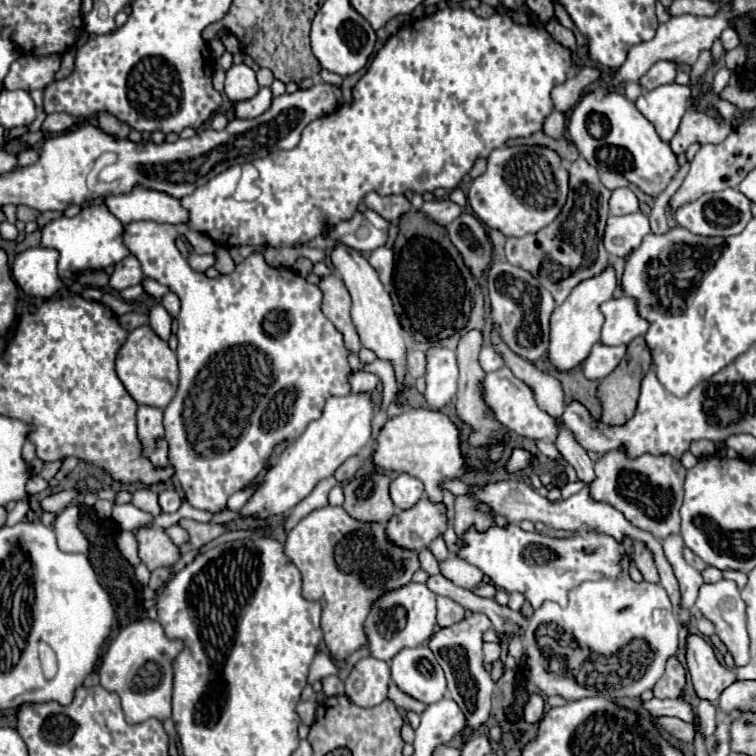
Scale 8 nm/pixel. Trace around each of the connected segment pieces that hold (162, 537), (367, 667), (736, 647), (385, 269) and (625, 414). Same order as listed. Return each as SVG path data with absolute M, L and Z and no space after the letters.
M143 527L135 533L139 541L139 557L149 571L173 567L179 561L179 547L173 545L161 527Z
M365 657L357 661L345 679L345 695L359 707L375 707L387 699L389 681L389 665L381 659Z
M721 579L719 583L713 585L703 585L699 591L699 599L697 599L697 609L703 613L703 617L707 617L713 625L715 625L715 633L719 635L719 639L727 645L729 653L735 659L735 665L743 665L749 659L749 635L747 635L747 617L745 617L745 603L739 595L739 589L733 581L725 581Z
M377 247L369 257L371 267L379 273L379 279L383 285L391 285L391 275L394 269L394 252L389 247Z
M637 337L629 343L629 351L625 355L625 359L619 363L619 367L607 375L601 385L599 385L599 399L603 403L603 423L605 425L625 425L637 409L637 399L639 399L639 387L641 387L641 379L645 377L645 373L651 367L651 353L649 353L649 345L645 341L645 337Z

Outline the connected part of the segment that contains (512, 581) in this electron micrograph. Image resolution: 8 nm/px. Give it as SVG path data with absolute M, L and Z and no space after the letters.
M509 525L491 527L485 533L471 529L465 535L465 543L467 545L461 547L459 557L479 567L499 589L523 593L533 609L539 609L543 601L557 601L561 607L565 607L569 591L579 583L605 577L617 579L623 573L623 551L611 535L603 535L603 543L585 539L583 535L573 535L571 539L553 539L541 533L527 533L519 525Z

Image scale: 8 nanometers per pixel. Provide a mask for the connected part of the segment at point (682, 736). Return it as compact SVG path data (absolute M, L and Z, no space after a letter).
M657 717L657 725L663 727L669 735L677 737L679 741L685 741L685 743L693 741L693 735L695 735L693 725L681 721L679 717Z

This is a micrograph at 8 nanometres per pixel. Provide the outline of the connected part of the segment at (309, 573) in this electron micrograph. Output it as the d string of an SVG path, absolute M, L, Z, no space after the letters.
M323 507L311 511L303 517L287 535L285 541L285 555L295 563L295 567L303 575L303 597L309 601L317 601L321 605L321 629L327 649L335 661L345 661L355 649L367 647L369 639L365 633L365 619L373 607L373 603L383 597L385 593L405 587L411 583L415 571L421 569L419 565L419 551L403 549L389 541L387 547L387 523L365 523L353 519L343 507Z

